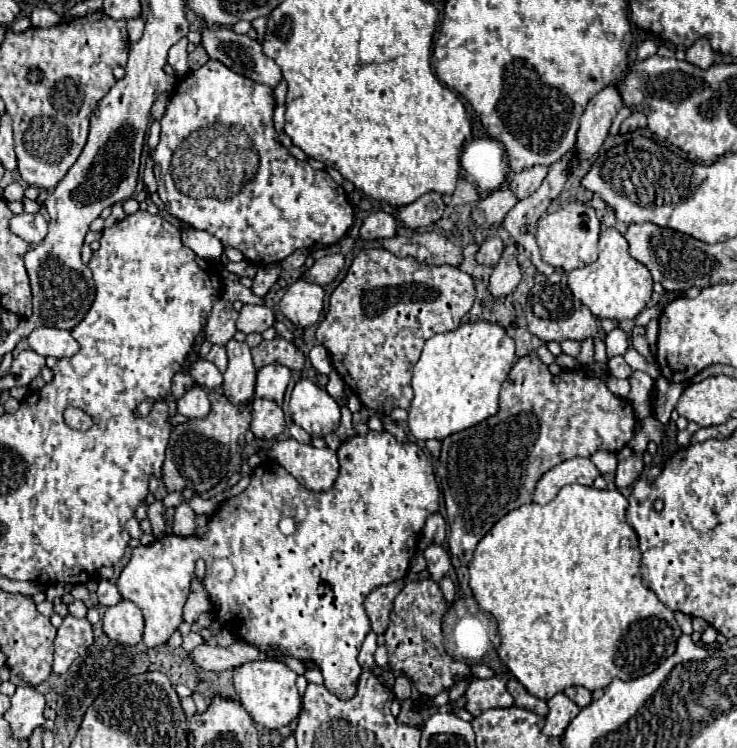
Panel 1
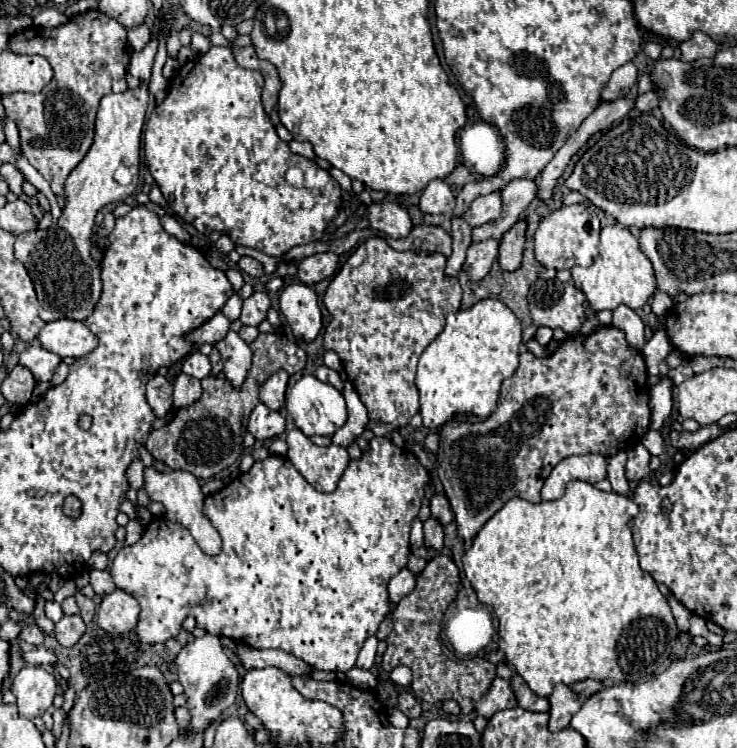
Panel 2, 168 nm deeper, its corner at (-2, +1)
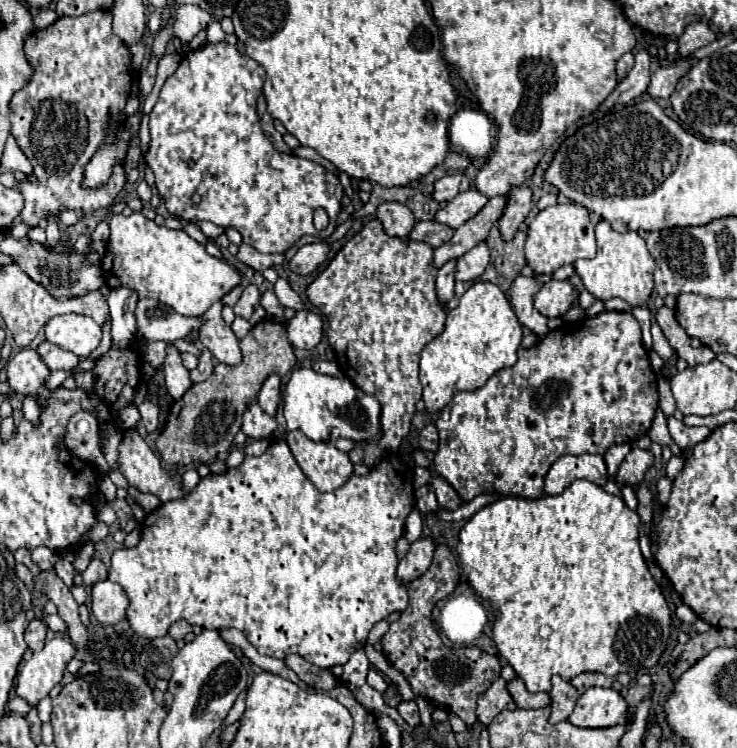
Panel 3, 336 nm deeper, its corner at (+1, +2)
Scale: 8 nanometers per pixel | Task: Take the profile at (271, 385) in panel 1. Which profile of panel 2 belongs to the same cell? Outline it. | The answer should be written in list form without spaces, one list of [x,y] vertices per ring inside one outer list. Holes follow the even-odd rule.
[[[277,371],[275,375],[271,375],[261,387],[261,393],[259,393],[261,403],[265,403],[273,411],[279,411],[285,403],[287,379],[289,379],[289,375],[285,371]]]

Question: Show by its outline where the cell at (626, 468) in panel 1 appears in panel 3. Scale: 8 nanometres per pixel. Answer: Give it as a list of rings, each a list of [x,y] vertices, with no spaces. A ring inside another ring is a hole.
[[[634,446],[618,468],[618,476],[616,476],[618,482],[636,486],[638,482],[644,480],[644,474],[646,474],[648,466],[652,466],[652,460],[654,460],[654,456],[650,454],[650,450],[642,450],[642,448]]]

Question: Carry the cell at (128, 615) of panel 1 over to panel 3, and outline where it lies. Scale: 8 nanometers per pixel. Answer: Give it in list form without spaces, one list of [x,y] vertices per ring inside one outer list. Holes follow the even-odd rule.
[[[110,580],[94,584],[90,602],[92,614],[102,626],[114,626],[126,618],[128,594],[120,584],[114,584]]]

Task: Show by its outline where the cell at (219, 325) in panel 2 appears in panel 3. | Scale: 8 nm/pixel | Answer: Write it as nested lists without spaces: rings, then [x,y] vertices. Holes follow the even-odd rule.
[[[146,298],[140,300],[136,306],[136,326],[138,326],[138,340],[142,342],[174,342],[190,336],[192,332],[200,330],[200,324],[204,324],[202,318],[186,318],[174,312],[170,306],[164,306],[158,300]]]

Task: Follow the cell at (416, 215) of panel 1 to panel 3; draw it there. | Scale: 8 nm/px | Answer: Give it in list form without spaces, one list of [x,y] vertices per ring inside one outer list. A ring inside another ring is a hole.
[[[458,172],[458,174],[448,174],[448,176],[444,176],[444,178],[440,178],[440,180],[434,182],[432,198],[442,204],[442,202],[452,200],[452,198],[458,196],[460,192],[466,192],[468,188],[470,188],[470,180],[468,180],[462,172]]]

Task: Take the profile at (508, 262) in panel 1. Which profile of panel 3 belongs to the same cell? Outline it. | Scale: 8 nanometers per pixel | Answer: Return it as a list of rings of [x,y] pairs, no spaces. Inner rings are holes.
[[[524,186],[522,188],[512,188],[512,192],[508,194],[508,206],[506,206],[502,218],[498,220],[498,228],[500,228],[500,234],[502,234],[504,242],[514,238],[520,224],[530,214],[530,210],[532,210],[530,188],[524,188]]]

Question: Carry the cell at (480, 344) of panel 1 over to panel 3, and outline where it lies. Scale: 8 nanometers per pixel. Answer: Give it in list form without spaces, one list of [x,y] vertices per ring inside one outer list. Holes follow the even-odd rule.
[[[476,282],[468,288],[468,292],[458,300],[458,306],[448,310],[446,328],[440,336],[436,336],[430,344],[424,346],[420,354],[420,382],[424,386],[424,404],[428,414],[438,414],[448,402],[452,402],[452,396],[456,392],[474,392],[476,388],[482,388],[490,376],[494,376],[498,370],[512,368],[516,364],[516,352],[520,348],[522,340],[522,326],[506,300],[504,292],[490,284],[490,282]]]

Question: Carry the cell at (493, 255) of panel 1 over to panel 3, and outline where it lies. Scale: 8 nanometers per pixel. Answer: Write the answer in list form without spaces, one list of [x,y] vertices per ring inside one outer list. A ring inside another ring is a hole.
[[[482,242],[456,260],[454,276],[456,276],[456,280],[462,280],[462,282],[478,280],[484,274],[488,262],[490,262],[490,252],[488,252],[486,242]]]

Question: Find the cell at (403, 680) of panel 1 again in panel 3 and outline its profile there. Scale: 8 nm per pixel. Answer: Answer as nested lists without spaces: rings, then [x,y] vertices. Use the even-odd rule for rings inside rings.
[[[410,700],[410,702],[400,702],[398,704],[398,712],[400,712],[400,716],[410,724],[410,726],[418,726],[420,724],[420,714],[418,714],[418,706],[416,706],[416,702],[414,700]]]

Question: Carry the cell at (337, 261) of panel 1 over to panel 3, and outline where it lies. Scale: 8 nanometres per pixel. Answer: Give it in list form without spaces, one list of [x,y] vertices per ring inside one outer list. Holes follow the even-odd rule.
[[[314,242],[314,244],[306,244],[302,246],[294,256],[292,260],[288,262],[288,268],[300,276],[308,276],[312,274],[320,264],[324,264],[326,256],[328,256],[330,248],[328,244],[322,244],[322,242]]]

